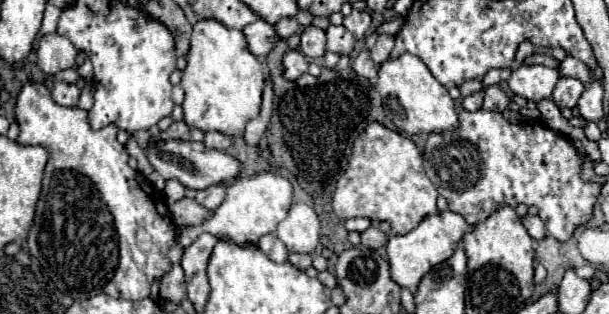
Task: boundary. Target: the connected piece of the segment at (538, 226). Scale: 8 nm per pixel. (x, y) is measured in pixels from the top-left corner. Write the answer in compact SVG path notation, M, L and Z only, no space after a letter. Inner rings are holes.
M526 215L526 217L522 217L522 223L524 223L524 227L526 227L526 231L528 231L528 235L532 237L532 239L544 239L546 237L546 233L544 233L544 223L542 223L542 219L540 217L536 217L536 215Z

